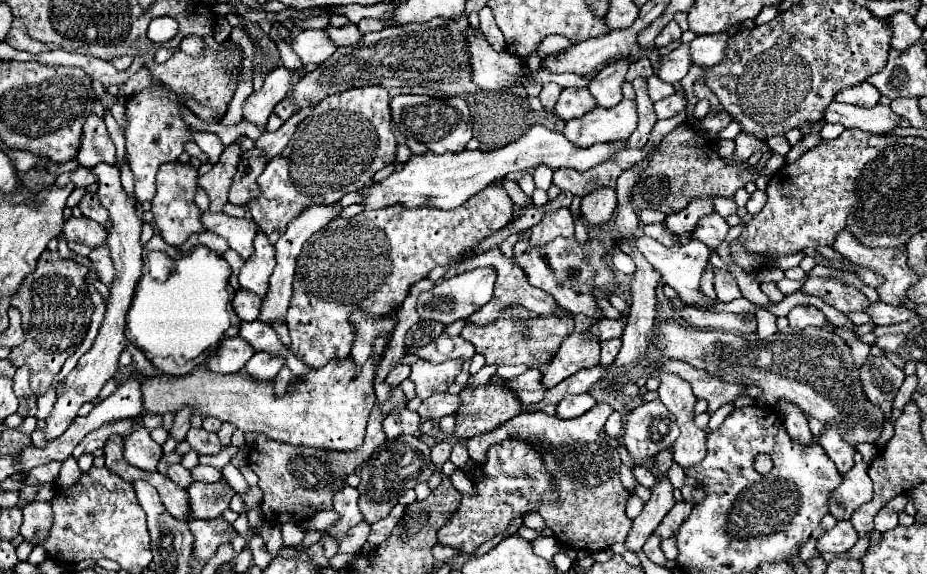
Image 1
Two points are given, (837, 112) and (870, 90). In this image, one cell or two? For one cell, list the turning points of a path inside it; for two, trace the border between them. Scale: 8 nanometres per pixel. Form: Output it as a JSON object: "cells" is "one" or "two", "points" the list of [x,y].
{"cells":"two","points":[[835,100],[840,103],[847,103],[858,107],[875,107],[879,103]]}

